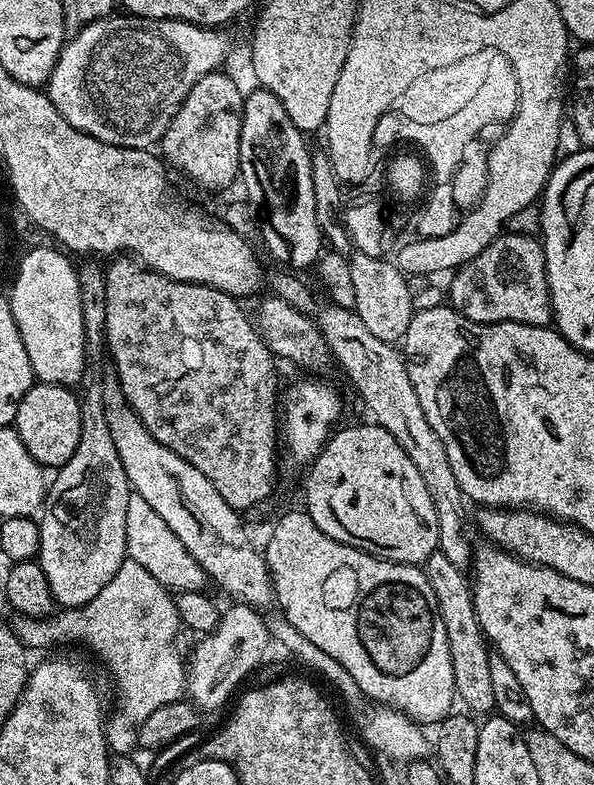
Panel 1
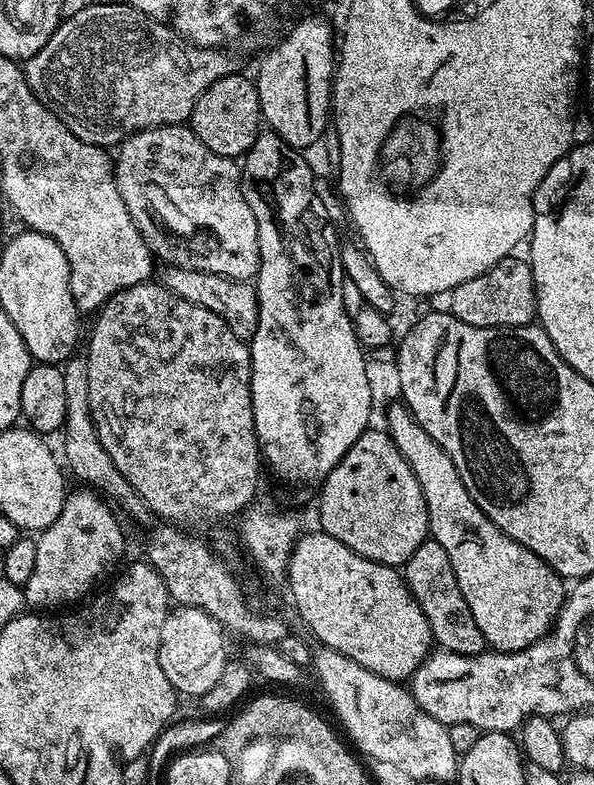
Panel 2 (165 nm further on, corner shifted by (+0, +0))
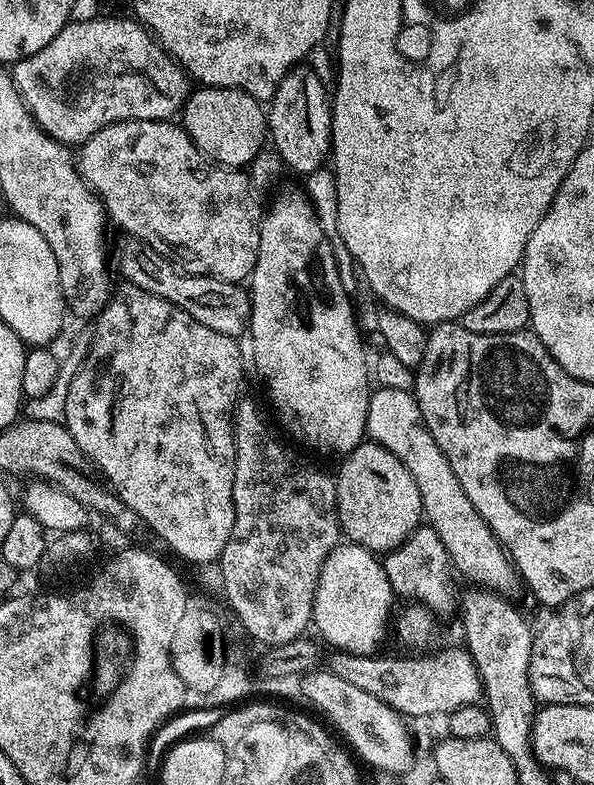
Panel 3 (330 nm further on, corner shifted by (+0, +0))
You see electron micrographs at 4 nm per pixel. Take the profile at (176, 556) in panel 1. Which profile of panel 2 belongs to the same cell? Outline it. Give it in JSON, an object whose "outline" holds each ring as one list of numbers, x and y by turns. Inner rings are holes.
{"outline":[[73,354,64,361,64,382,66,385,66,418,62,429,64,436,63,463,67,471,81,480,81,485,89,486,91,489,99,490,121,513,125,512,132,520,144,524,153,519,153,514,146,506,146,502,133,490,130,482,122,478,118,466,114,466,114,458,106,454,102,442,98,438,98,430,92,425,90,410,90,374,88,373,88,357,84,354]]}

